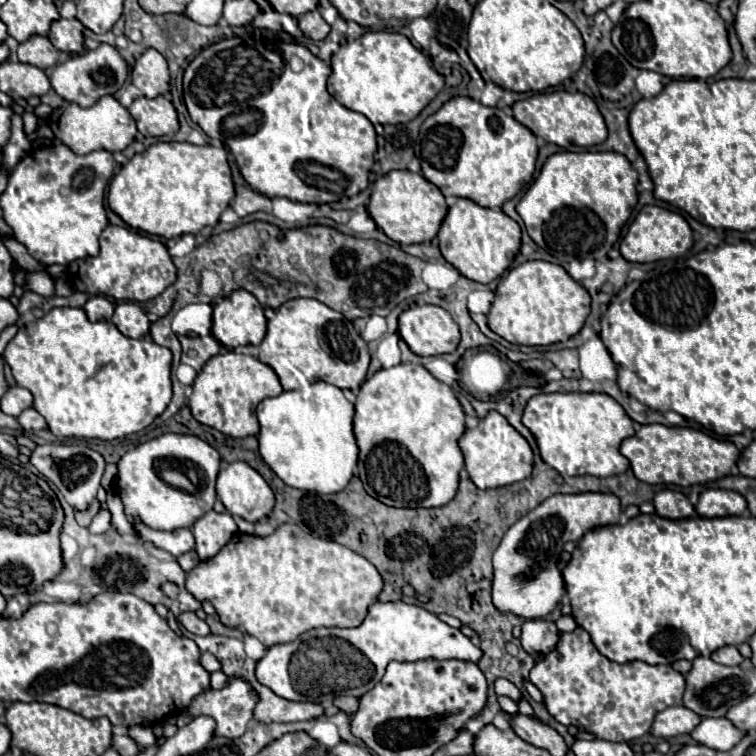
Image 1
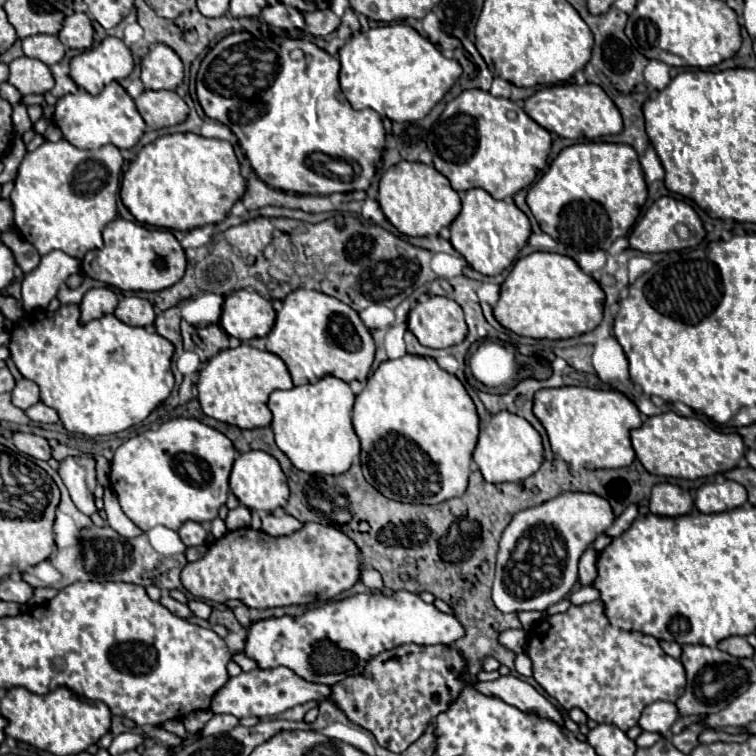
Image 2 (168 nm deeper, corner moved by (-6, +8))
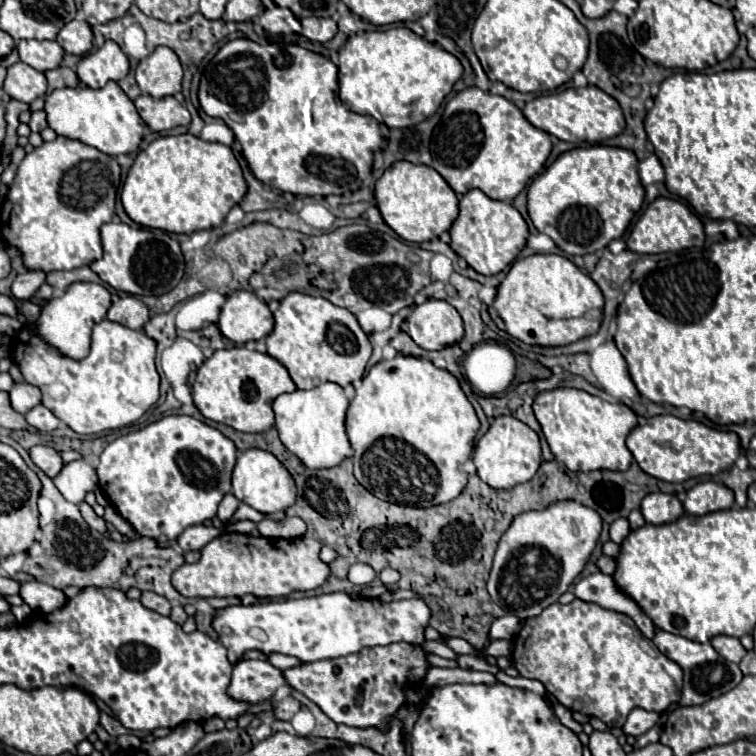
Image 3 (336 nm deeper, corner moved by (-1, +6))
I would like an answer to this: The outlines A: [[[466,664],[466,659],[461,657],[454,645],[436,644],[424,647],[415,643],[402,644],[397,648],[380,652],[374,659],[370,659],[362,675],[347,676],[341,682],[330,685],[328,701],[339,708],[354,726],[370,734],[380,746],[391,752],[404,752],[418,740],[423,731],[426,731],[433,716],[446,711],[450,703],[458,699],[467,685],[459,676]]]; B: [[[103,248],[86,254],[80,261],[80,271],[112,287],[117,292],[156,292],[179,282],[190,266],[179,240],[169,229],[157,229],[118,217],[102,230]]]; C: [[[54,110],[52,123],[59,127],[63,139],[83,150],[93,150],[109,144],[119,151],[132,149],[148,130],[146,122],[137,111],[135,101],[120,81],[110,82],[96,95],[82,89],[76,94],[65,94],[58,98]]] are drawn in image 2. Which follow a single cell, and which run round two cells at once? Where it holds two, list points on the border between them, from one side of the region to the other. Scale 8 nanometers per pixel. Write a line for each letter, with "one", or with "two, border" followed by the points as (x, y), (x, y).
A: one
B: one
C: one

